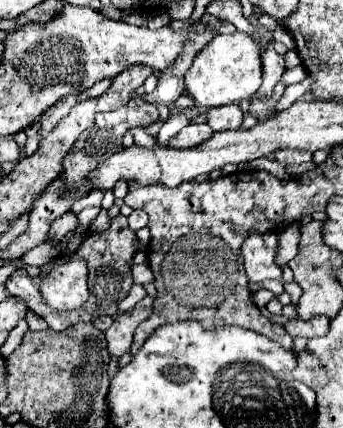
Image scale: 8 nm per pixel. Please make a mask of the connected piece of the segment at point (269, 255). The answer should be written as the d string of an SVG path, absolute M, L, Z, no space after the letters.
M249 232L249 238L241 248L243 266L249 282L277 280L283 276L281 266L275 262L277 248L279 248L279 238L275 232L269 234Z

